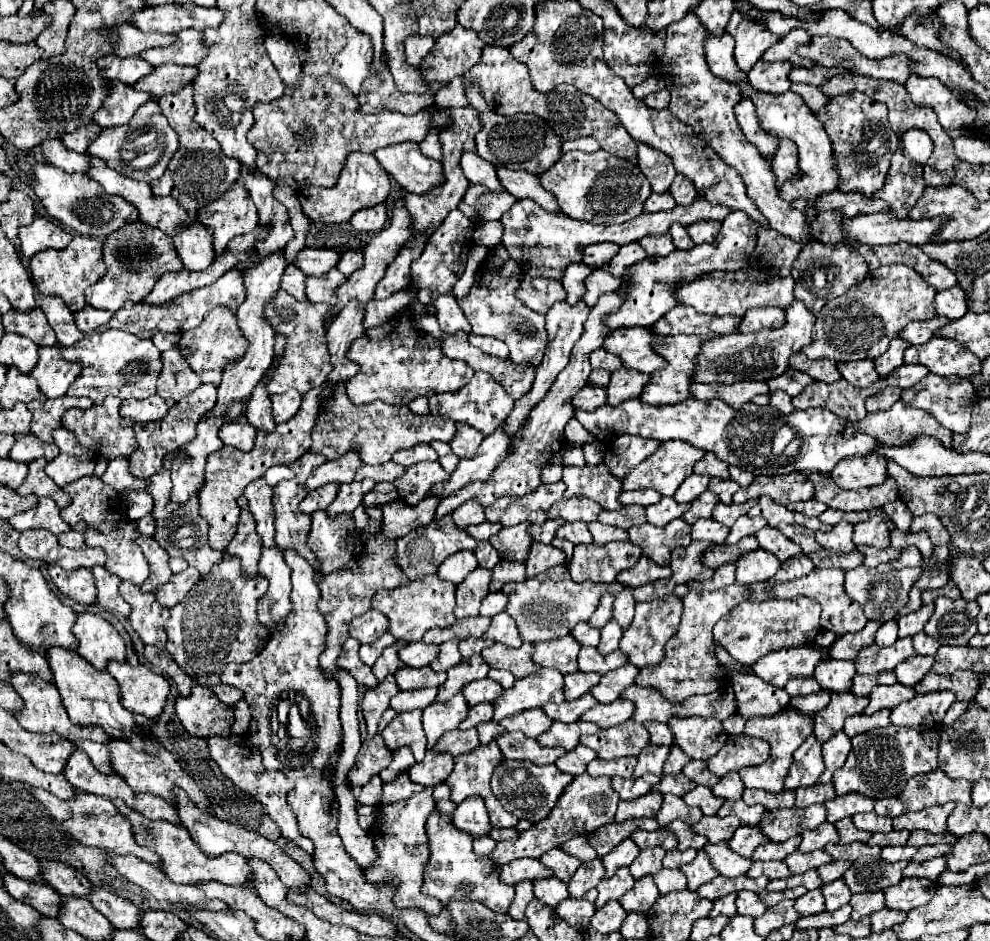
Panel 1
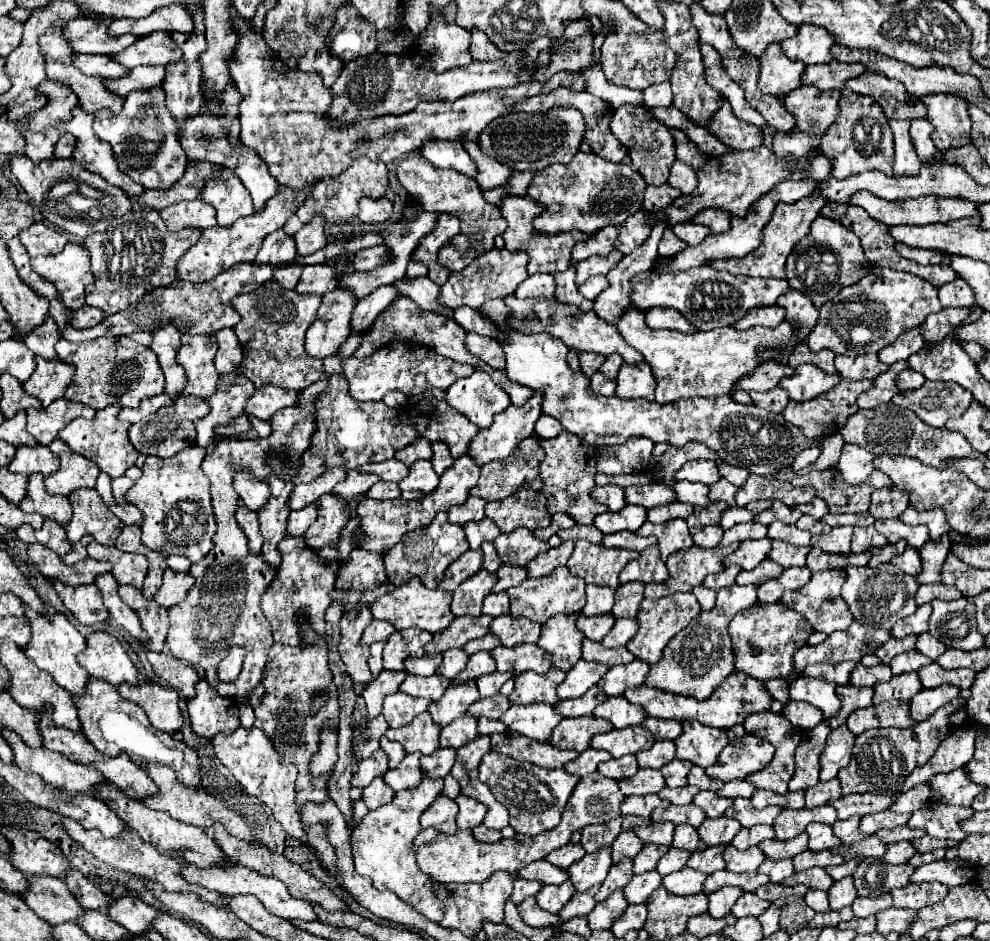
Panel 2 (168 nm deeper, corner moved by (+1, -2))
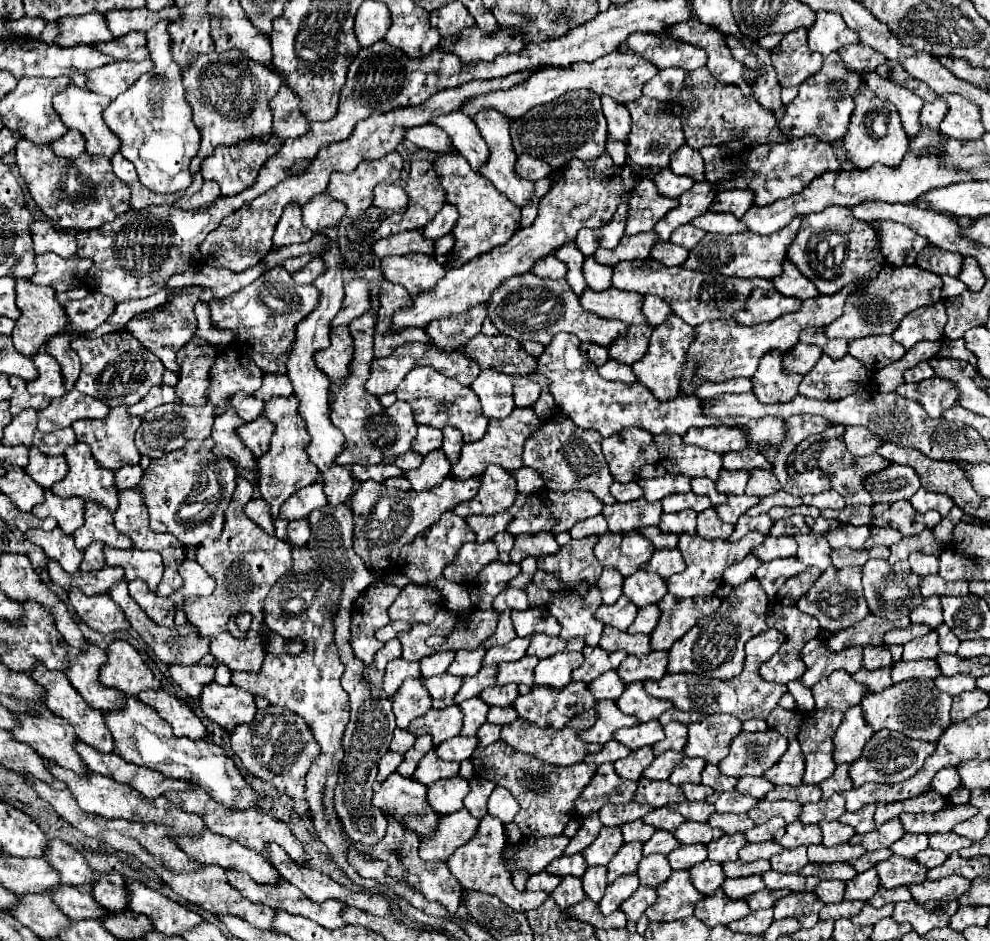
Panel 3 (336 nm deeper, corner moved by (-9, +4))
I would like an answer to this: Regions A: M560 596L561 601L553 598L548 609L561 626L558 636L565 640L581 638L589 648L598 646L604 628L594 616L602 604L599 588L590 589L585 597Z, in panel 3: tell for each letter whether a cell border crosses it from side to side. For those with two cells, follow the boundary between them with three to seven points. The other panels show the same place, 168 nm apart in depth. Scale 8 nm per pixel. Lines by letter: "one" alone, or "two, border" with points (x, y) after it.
A: one

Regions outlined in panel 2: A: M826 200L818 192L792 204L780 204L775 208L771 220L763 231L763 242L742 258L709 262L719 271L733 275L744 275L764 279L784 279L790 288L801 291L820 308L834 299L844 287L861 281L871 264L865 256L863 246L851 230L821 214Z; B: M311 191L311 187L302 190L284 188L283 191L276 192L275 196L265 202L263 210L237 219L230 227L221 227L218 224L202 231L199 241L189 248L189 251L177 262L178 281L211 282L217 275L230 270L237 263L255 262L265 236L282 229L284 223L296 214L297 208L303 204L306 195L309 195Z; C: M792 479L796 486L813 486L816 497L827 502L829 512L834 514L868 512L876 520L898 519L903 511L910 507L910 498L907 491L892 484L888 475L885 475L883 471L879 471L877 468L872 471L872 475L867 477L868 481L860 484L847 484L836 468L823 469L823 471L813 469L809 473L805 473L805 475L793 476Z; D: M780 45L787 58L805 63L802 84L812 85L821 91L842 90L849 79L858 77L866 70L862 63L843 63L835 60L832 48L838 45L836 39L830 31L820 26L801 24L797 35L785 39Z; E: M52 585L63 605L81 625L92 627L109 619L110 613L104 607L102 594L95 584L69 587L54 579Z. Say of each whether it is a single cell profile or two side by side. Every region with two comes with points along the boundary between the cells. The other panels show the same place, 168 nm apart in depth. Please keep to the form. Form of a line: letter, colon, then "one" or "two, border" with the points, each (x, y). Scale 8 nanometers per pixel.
A: two, border (819, 213), (812, 221), (809, 230), (786, 257), (784, 266), (786, 277)
B: one
C: two, border (892, 484), (878, 488), (869, 497), (868, 511)
D: two, border (834, 60), (820, 63), (806, 66)
E: one

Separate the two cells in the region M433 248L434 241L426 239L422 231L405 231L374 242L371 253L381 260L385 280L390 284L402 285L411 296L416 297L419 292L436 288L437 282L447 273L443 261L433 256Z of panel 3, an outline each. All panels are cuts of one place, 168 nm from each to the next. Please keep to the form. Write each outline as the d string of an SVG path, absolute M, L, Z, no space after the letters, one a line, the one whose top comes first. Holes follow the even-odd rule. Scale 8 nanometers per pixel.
M405 231L374 242L371 253L382 260L385 257L404 257L412 254L433 256L434 241L426 239L422 231Z
M412 254L404 257L385 257L381 260L381 269L385 280L390 284L402 285L411 296L416 297L419 292L428 292L437 286L437 282L445 277L447 269L443 261L436 257L424 254Z

